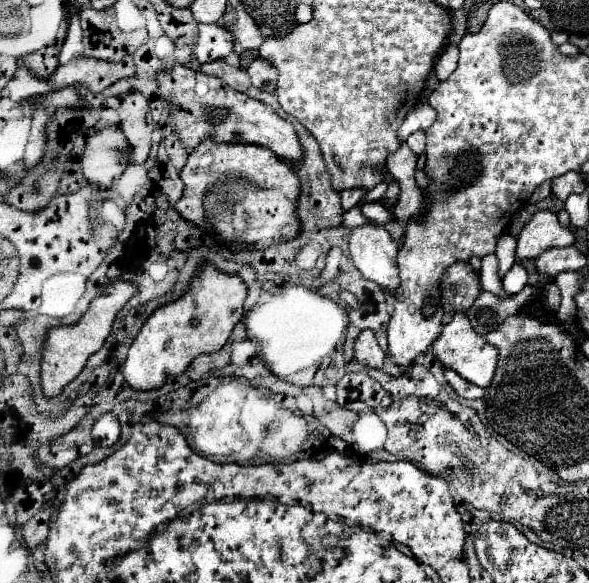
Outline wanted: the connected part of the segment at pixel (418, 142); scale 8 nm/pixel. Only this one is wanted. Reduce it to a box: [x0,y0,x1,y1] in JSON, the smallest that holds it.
[406,132,424,156]

